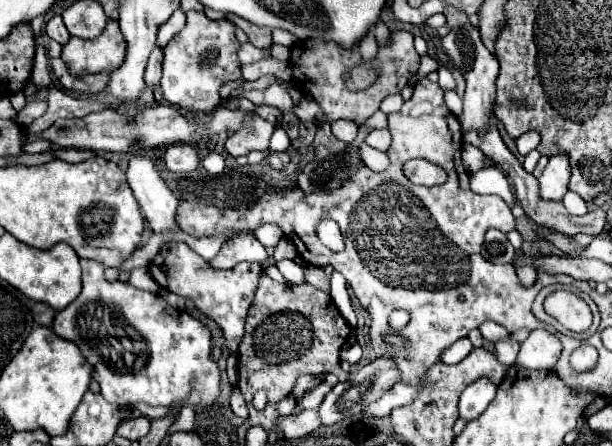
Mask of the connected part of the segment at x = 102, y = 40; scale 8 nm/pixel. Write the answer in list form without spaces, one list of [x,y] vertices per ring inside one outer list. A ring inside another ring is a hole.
[[[109,19],[105,31],[95,39],[71,37],[63,45],[61,59],[75,77],[117,69],[125,59],[125,41],[119,23]]]

